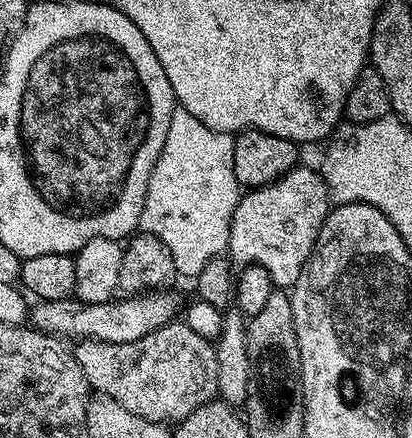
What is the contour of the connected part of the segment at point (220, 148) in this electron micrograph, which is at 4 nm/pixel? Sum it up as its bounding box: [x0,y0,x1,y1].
[140,108,243,280]

